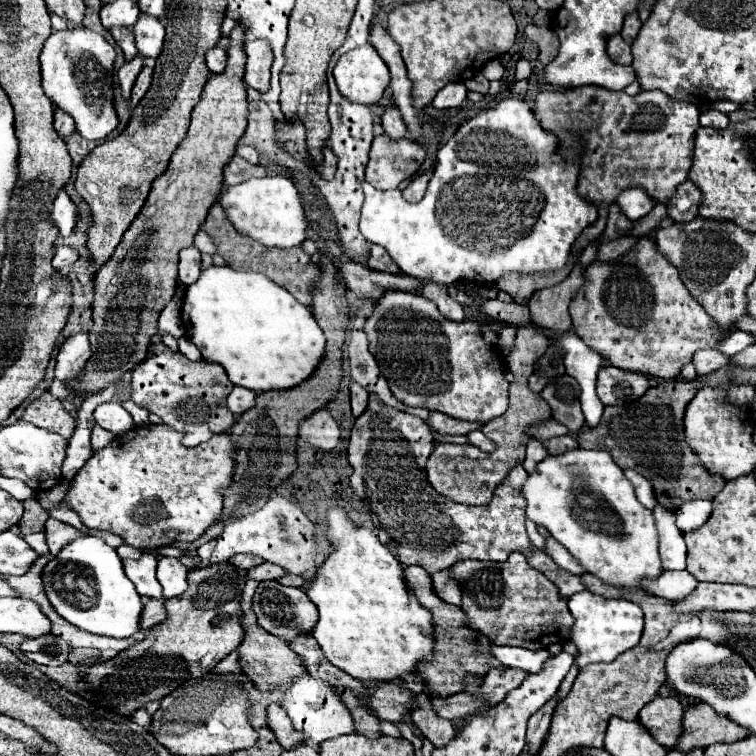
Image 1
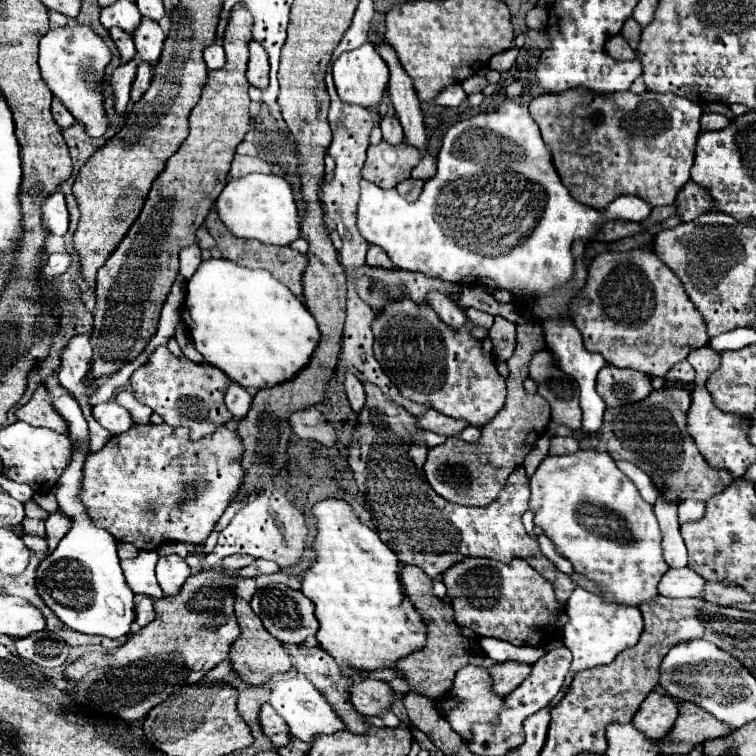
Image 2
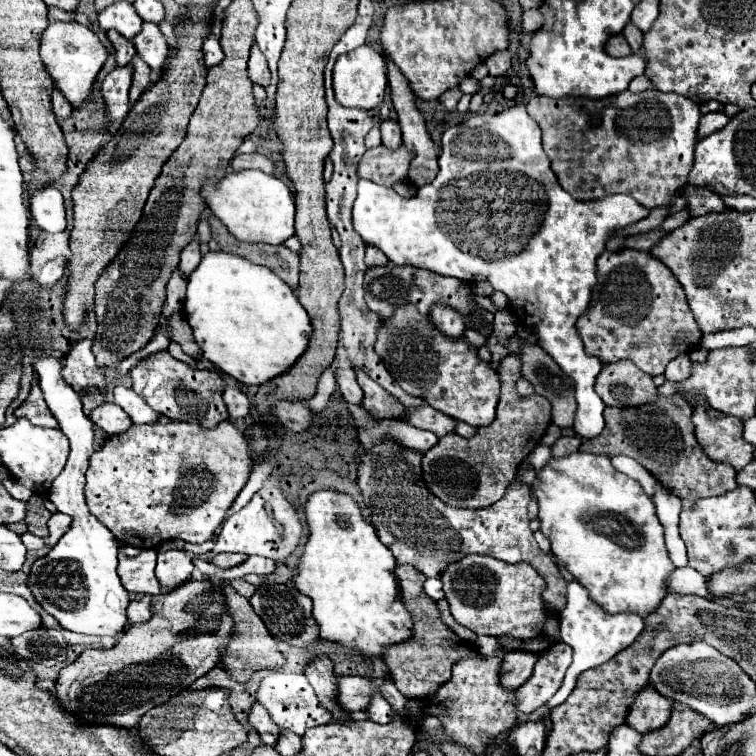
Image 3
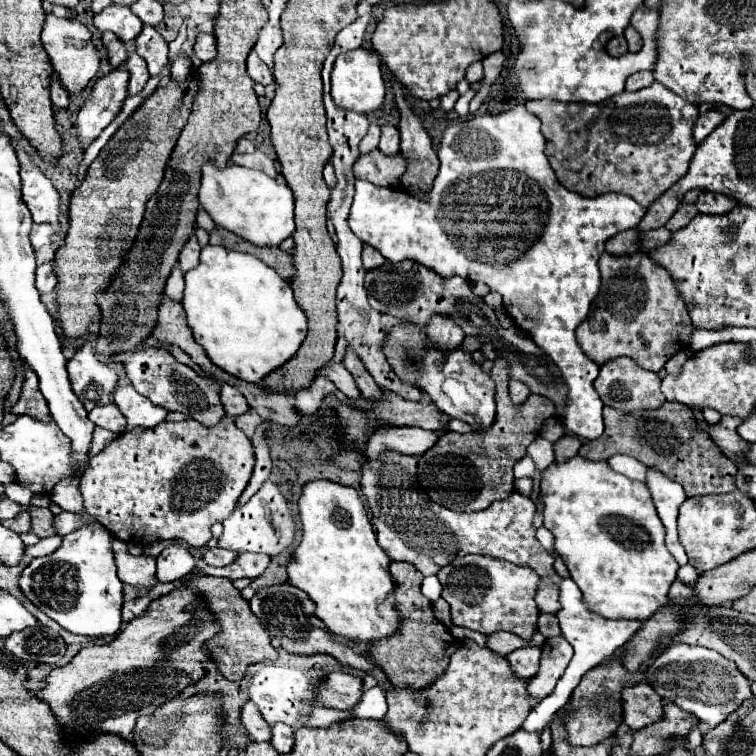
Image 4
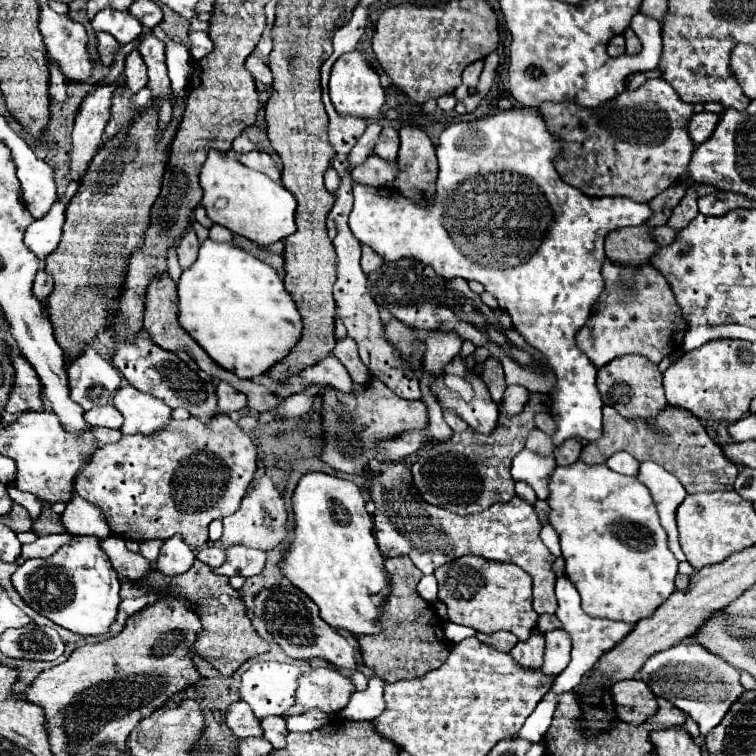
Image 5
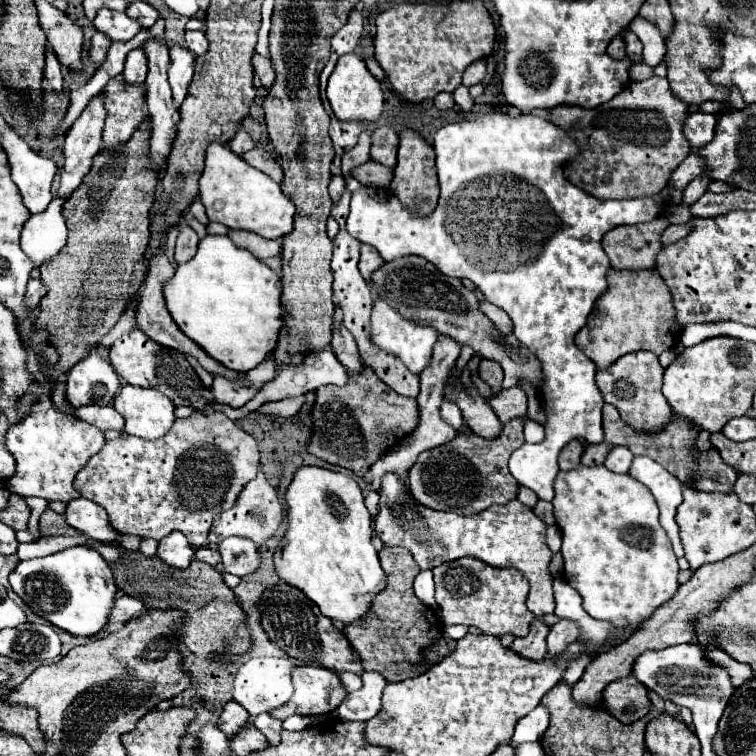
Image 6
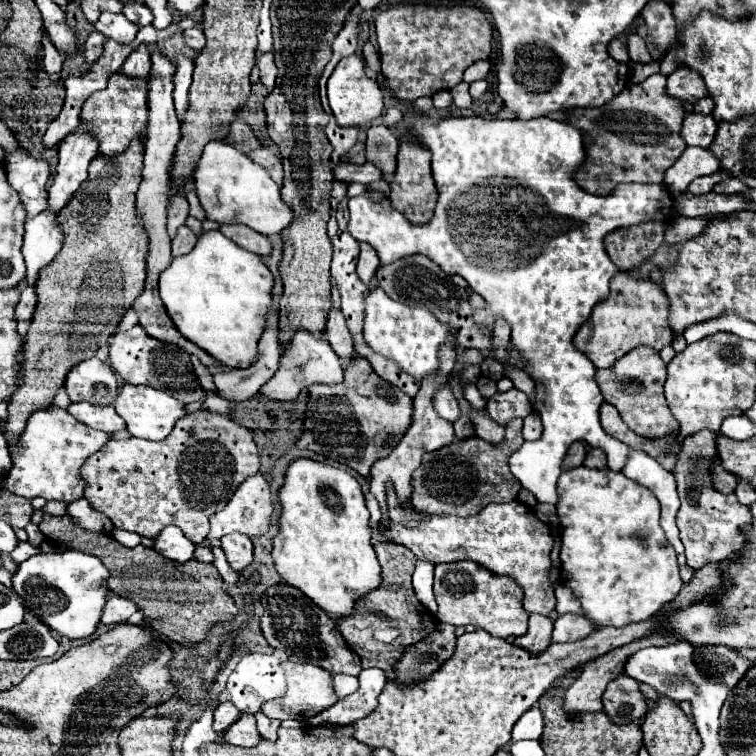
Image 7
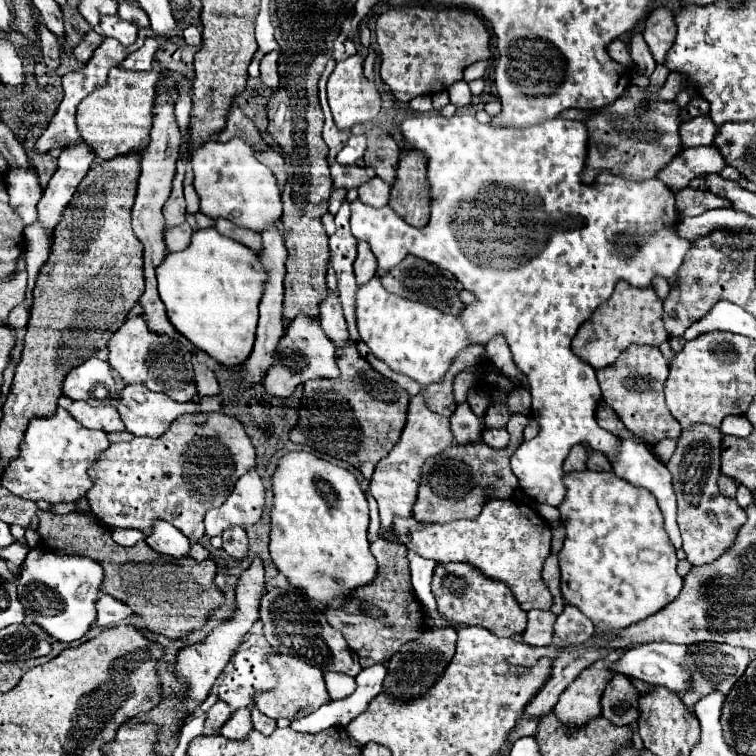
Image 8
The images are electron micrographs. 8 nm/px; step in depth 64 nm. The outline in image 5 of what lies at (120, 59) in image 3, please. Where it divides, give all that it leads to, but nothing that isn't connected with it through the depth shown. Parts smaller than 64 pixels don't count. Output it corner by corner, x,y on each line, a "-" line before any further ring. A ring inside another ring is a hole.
98,32
98,54
102,58
102,64
106,68
112,66
114,62
114,50
118,50
118,40
112,36
112,34
106,34
106,32

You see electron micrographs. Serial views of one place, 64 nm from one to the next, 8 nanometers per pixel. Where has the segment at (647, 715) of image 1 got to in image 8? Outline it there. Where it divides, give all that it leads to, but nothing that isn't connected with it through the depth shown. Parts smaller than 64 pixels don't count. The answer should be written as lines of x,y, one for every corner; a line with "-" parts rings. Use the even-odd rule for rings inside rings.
614,674
602,694
602,716
616,726
628,726
638,720
638,690
632,686
628,676

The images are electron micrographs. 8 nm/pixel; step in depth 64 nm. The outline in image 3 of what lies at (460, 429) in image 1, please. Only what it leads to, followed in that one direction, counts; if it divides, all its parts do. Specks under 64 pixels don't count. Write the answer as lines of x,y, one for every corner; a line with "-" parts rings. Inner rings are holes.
424,404
424,406
416,408
416,410
408,410
406,416
404,416
404,420
410,422
412,426
416,426
416,428
434,432
440,438
446,436
446,434
452,434
454,428
456,428
456,424
458,424
458,420
454,420
454,418
450,418
450,416
434,410
428,404

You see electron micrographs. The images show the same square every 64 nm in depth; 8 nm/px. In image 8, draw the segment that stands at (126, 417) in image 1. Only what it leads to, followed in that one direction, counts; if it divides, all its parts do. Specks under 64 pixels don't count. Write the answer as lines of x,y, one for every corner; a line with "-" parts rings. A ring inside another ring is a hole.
72,402
68,412
86,428
104,432
122,432
122,420
116,408
92,408
86,402

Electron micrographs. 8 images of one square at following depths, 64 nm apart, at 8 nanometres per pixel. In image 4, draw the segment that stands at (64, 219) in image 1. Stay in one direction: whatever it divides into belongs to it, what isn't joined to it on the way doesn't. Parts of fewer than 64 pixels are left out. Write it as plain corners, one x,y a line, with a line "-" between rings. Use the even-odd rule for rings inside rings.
22,168
20,176
24,202
32,212
32,220
36,224
52,224
54,228
60,228
60,194
52,182
42,174
40,168

